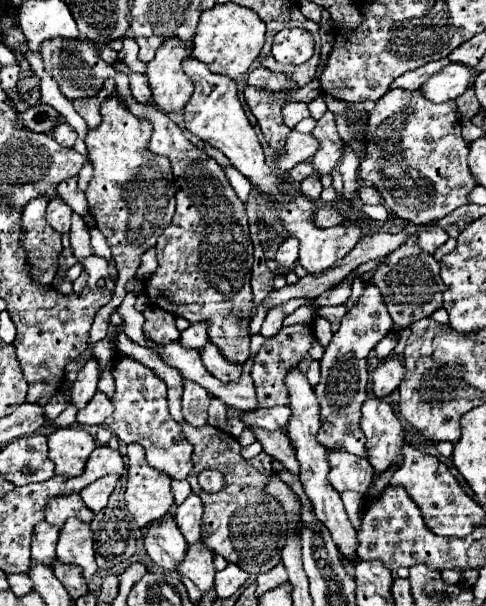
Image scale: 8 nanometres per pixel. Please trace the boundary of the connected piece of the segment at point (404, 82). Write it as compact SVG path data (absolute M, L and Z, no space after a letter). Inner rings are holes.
M442 58L442 60L438 60L438 62L424 64L424 66L416 68L416 70L410 70L410 72L406 72L404 76L398 76L398 78L390 84L390 90L394 90L394 88L402 88L402 90L418 90L420 84L424 84L424 80L426 80L428 76L432 76L432 72L444 68L446 64L448 64L448 60Z

